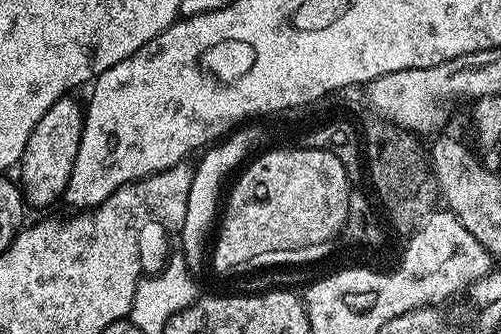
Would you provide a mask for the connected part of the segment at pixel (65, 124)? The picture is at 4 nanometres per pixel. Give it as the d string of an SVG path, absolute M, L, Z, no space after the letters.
M73 97L57 99L55 105L39 117L39 125L35 125L31 137L27 137L27 149L23 149L19 164L19 186L25 192L25 202L30 208L49 207L64 196L67 181L71 181L71 169L75 169L75 157L79 157L79 141L84 128L82 104L77 104Z

